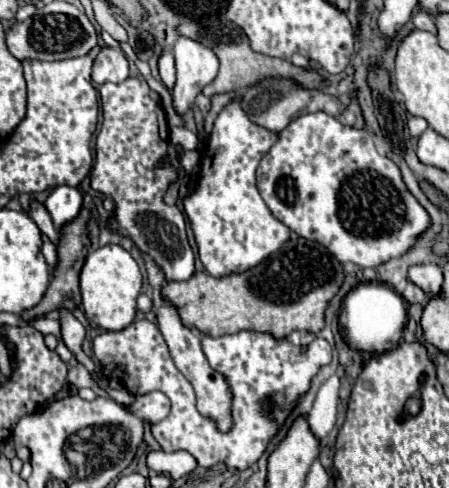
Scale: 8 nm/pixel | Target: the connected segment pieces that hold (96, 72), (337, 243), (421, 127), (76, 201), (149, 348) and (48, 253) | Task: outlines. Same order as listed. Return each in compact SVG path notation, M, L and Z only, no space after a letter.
M102 46L92 66L92 80L102 86L106 82L124 82L128 78L128 60L120 48Z
M304 114L304 116L298 116L296 120L292 120L288 126L286 126L286 134L280 134L280 138L276 140L276 144L270 148L270 152L260 160L260 166L258 166L258 172L256 172L256 186L258 186L258 192L262 196L262 200L266 202L268 210L282 222L286 224L292 232L296 232L298 236L306 238L306 240L316 240L320 242L330 254L336 256L338 262L354 262L358 266L378 266L390 258L396 258L396 256L402 256L412 244L414 244L414 238L418 234L422 234L430 222L426 210L418 204L418 200L408 192L408 188L404 186L402 182L402 176L400 176L400 170L398 166L386 158L386 156L380 156L376 152L376 146L372 142L372 136L366 132L366 130L356 130L356 128L350 128L350 126L344 126L340 124L336 118L328 116L328 114Z
M408 116L408 128L410 128L410 136L420 136L428 128L428 122L418 116Z
M56 186L46 198L46 208L56 228L66 224L68 220L74 220L76 214L80 212L80 206L82 206L82 196L78 188L72 186Z
M142 318L120 332L104 332L96 336L92 344L106 378L118 378L132 394L148 394L152 390L160 390L170 398L170 414L162 422L152 424L152 434L164 452L186 450L202 468L212 468L218 462L238 470L250 468L258 462L270 438L284 424L284 418L292 410L296 398L308 390L310 380L316 376L318 368L332 360L332 348L324 338L316 337L308 352L302 356L302 352L292 348L288 340L274 340L268 334L246 330L220 338L200 334L200 338L212 368L224 374L232 386L234 426L232 432L226 434L222 434L216 424L212 424L212 420L200 416L192 384L186 382L182 372L174 366L158 326Z
M42 234L42 254L44 254L44 258L46 258L46 262L50 264L50 266L54 266L56 264L56 250L54 250L56 246L50 242L50 238L46 236L46 234Z

